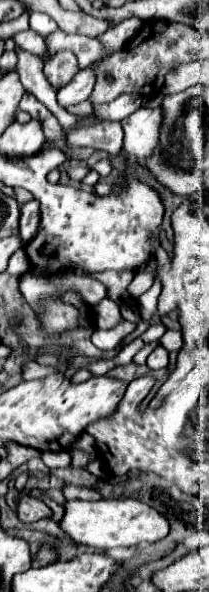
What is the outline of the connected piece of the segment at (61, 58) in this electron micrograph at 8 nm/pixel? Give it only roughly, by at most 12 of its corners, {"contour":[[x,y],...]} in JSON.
{"contour":[[59,51],[43,73],[59,91],[79,73],[71,51]]}

